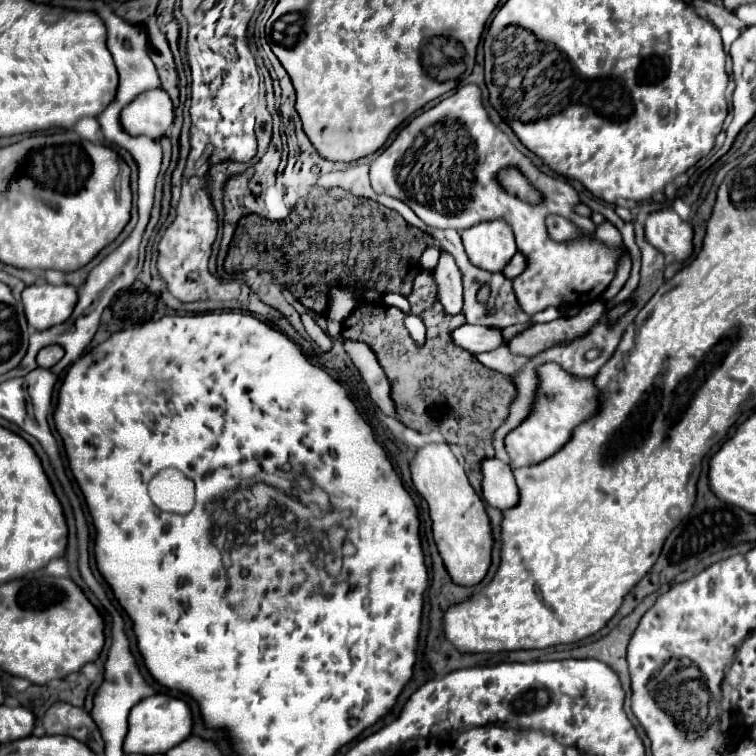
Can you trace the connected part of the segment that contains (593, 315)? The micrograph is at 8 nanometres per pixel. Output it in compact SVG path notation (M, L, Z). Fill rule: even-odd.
M595 300L593 304L583 306L577 316L561 316L559 320L547 324L535 324L529 330L521 332L509 342L509 350L519 356L537 356L543 350L549 350L557 344L567 344L585 336L603 316L605 302Z

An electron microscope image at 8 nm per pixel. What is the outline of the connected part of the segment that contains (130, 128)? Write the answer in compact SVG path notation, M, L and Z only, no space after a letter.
M153 88L153 90L147 90L143 92L141 96L137 96L131 104L127 104L123 110L121 110L121 128L131 134L131 136L149 136L149 138L161 138L165 134L165 130L173 124L173 104L167 96L167 92L163 88Z

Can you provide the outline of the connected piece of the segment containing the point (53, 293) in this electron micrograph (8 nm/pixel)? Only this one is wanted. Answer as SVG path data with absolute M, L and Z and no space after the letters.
M33 284L21 292L25 316L35 330L61 324L77 304L77 288L71 284Z

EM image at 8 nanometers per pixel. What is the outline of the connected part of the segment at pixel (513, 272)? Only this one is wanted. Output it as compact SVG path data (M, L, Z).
M517 254L505 268L503 268L503 276L507 276L507 278L515 278L515 276L519 276L523 270L525 270L525 264L527 264L527 260L525 260L525 256L521 256L521 254Z

